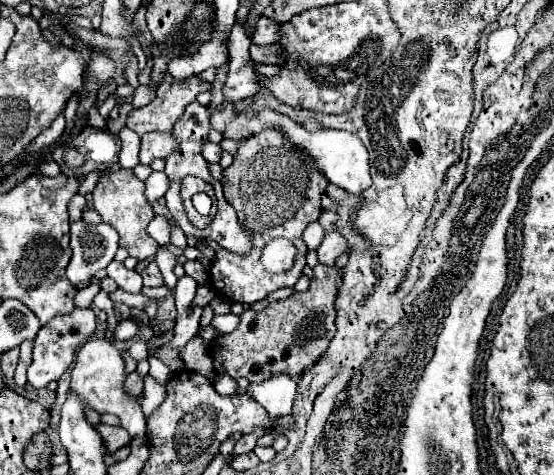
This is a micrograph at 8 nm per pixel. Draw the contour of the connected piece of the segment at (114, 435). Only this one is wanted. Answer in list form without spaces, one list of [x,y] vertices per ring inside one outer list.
[[[99,423],[99,425],[97,425],[97,431],[105,437],[105,443],[109,445],[109,453],[115,453],[117,449],[129,445],[131,439],[133,439],[123,427],[111,427],[111,425]]]

